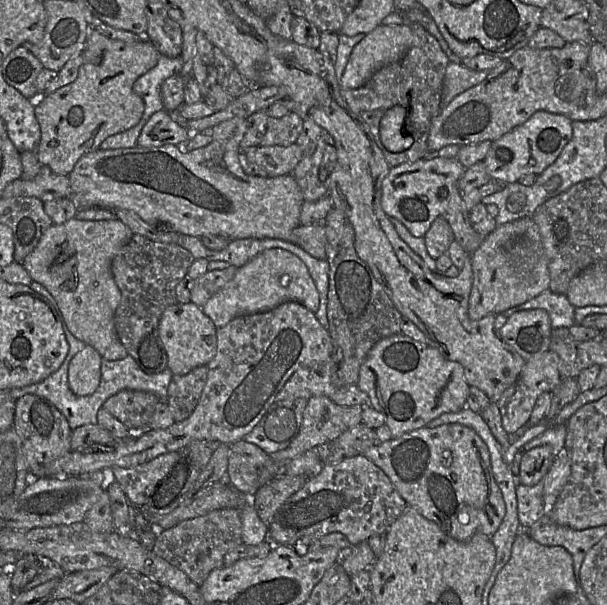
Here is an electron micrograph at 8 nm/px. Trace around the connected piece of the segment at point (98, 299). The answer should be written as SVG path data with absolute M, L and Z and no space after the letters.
M74 217L60 225L52 224L22 263L32 281L42 284L53 296L70 333L93 347L102 358L107 360L122 360L128 355L114 324L114 315L121 300L121 291L114 280L111 262L133 235L130 228L118 219L88 221Z

